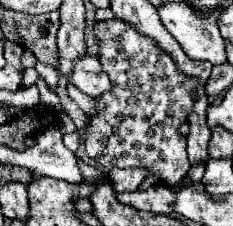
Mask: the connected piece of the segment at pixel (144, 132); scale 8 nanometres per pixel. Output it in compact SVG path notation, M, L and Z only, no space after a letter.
M123 19L97 21L93 37L99 45L97 59L113 81L113 89L95 97L95 115L85 115L85 153L107 171L115 167L147 169L149 175L159 177L161 185L171 189L179 187L191 169L187 159L187 137L179 133L179 127L187 123L197 103L193 93L199 87L199 79L183 73L155 39L139 33Z

